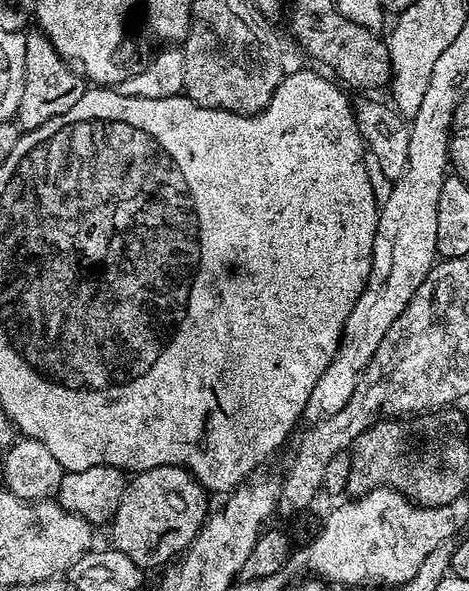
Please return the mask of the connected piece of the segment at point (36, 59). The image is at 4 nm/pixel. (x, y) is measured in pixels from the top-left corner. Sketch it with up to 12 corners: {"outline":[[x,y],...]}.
{"outline":[[42,29],[25,33],[20,130],[61,115],[89,88]]}

